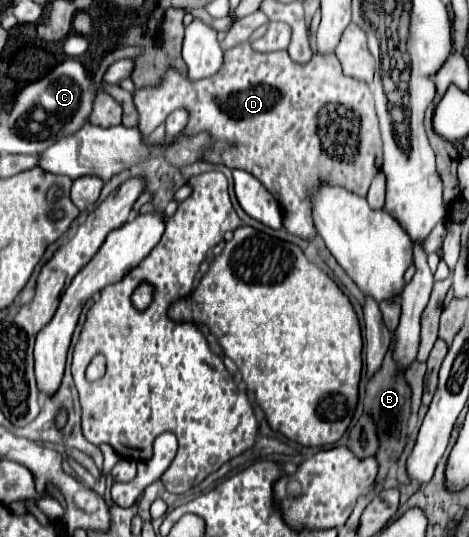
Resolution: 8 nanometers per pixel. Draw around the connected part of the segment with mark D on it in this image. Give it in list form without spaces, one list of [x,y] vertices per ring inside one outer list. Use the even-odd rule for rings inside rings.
[[[240,43],[224,51],[224,61],[216,75],[192,81],[178,69],[168,67],[158,85],[138,87],[132,97],[138,111],[138,131],[142,137],[148,137],[158,125],[162,125],[172,111],[186,109],[188,125],[182,129],[182,135],[190,137],[204,131],[214,141],[210,151],[204,153],[204,161],[252,173],[280,203],[284,227],[300,239],[312,241],[316,237],[316,227],[312,221],[312,191],[318,185],[340,185],[352,193],[368,193],[374,175],[382,167],[382,141],[372,91],[364,81],[346,77],[334,53],[314,53],[308,63],[300,65],[294,63],[286,51],[254,53],[250,43]],[[352,109],[360,109],[360,117],[356,117]],[[342,155],[354,157],[344,159]]]

